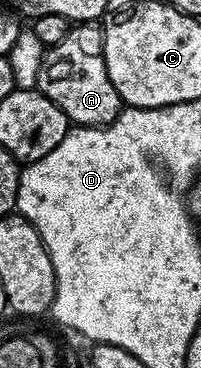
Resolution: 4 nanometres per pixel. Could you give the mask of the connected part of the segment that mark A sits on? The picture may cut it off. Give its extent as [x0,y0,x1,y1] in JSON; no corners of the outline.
[36,23,122,126]

